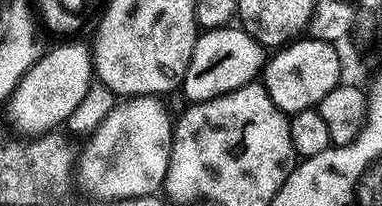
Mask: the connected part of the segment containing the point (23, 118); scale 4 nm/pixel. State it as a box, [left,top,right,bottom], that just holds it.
[16,40,94,136]

